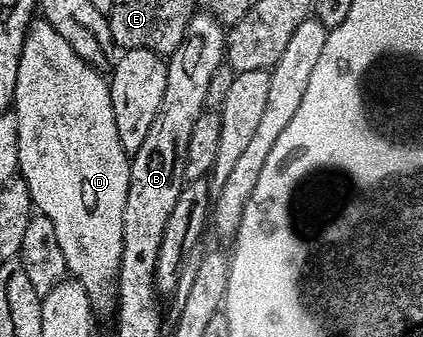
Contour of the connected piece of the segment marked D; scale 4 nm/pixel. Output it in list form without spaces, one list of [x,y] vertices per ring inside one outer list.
[[[34,18],[29,25],[29,31],[23,41],[23,53],[21,54],[21,74],[19,76],[19,175],[25,180],[27,189],[33,198],[33,206],[40,214],[51,217],[51,225],[55,225],[55,241],[59,241],[59,249],[63,249],[63,261],[66,272],[78,283],[83,285],[90,298],[90,305],[94,312],[101,313],[115,303],[117,290],[117,274],[119,273],[119,261],[123,253],[123,213],[127,205],[127,189],[129,188],[129,164],[131,157],[123,149],[119,141],[119,129],[115,129],[115,113],[111,105],[111,93],[109,92],[109,80],[98,68],[92,67],[71,45],[67,45],[66,39],[55,33],[51,25],[45,19]]]

